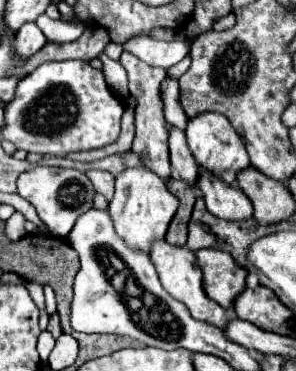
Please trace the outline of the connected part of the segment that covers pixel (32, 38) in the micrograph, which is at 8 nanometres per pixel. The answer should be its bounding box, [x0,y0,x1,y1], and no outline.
[16,21,46,59]

